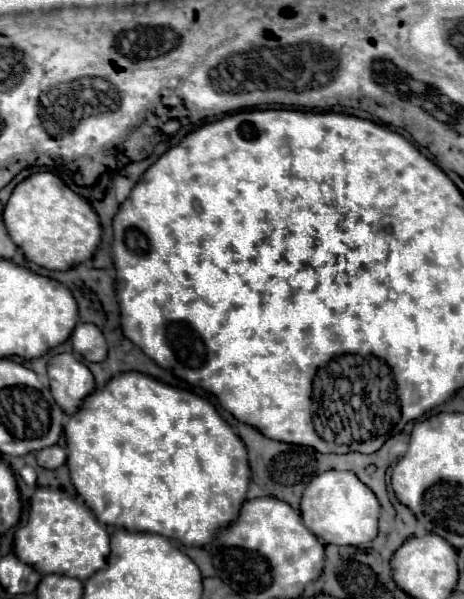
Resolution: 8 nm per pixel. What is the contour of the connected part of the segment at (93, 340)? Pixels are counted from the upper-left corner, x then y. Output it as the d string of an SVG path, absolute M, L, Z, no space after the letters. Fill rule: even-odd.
M80 322L80 324L76 324L70 340L72 340L74 350L80 356L84 356L88 362L102 362L106 358L108 346L106 346L106 340L98 326Z

